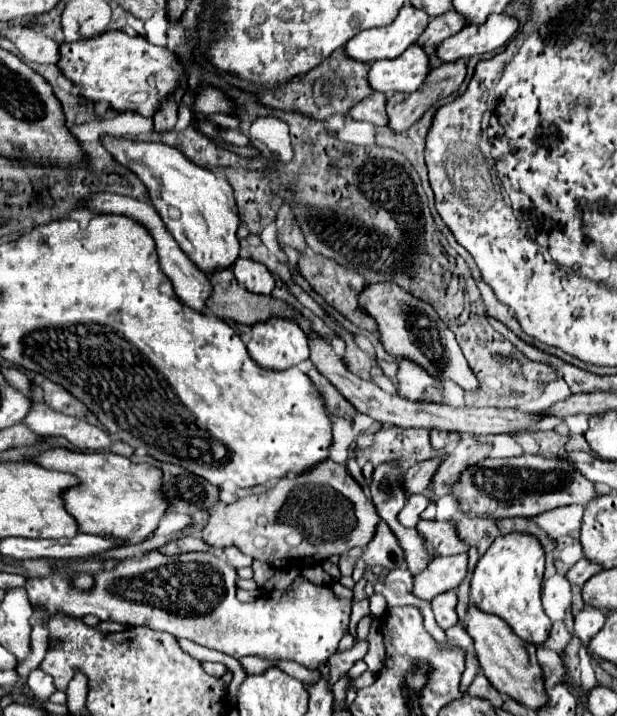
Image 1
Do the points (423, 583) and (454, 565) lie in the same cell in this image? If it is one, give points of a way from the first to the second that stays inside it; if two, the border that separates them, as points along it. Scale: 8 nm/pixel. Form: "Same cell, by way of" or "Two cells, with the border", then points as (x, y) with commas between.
Same cell, by way of (442, 579)

